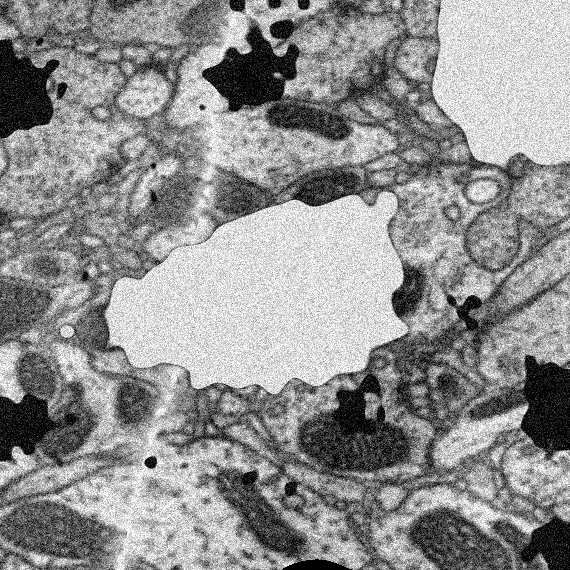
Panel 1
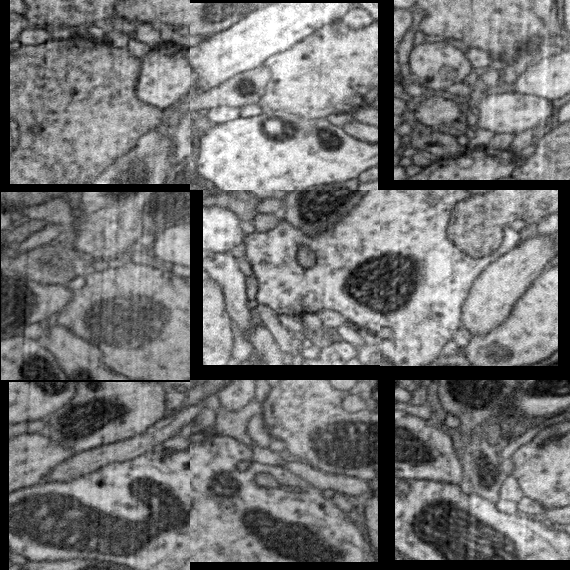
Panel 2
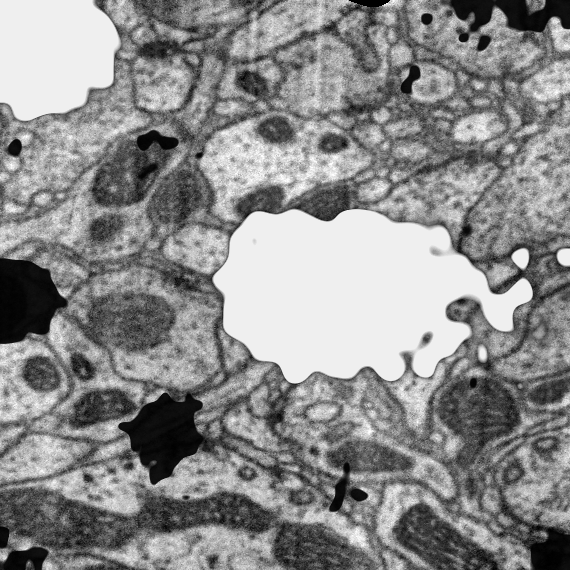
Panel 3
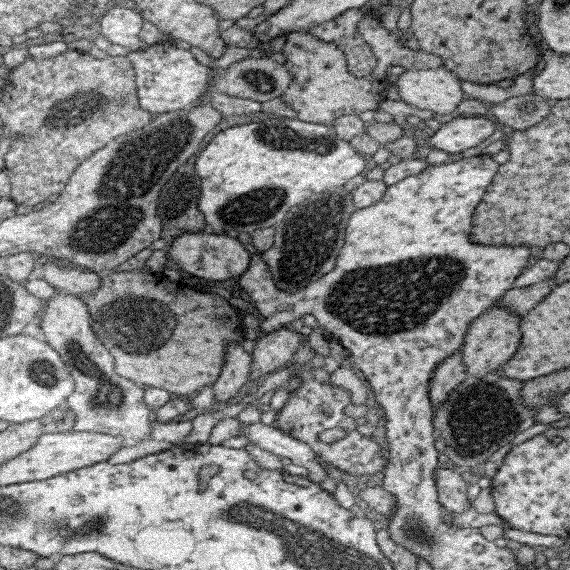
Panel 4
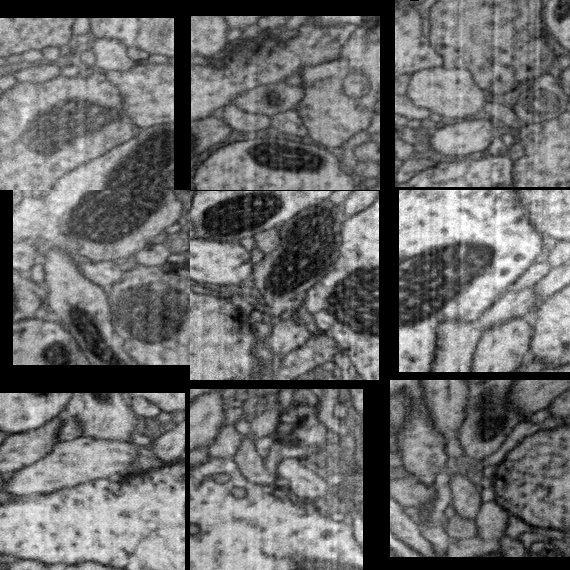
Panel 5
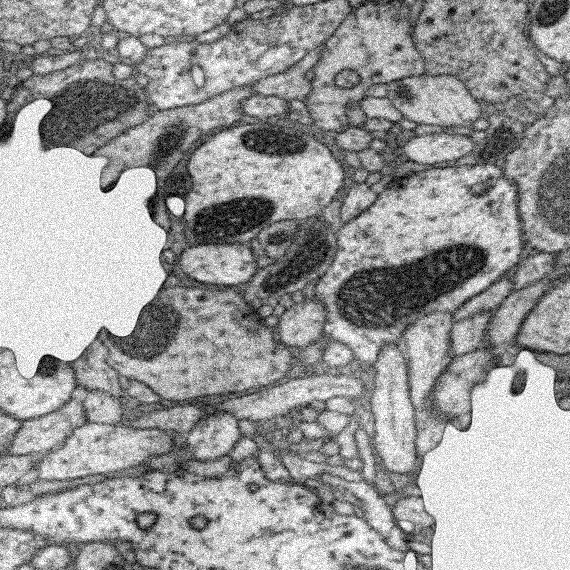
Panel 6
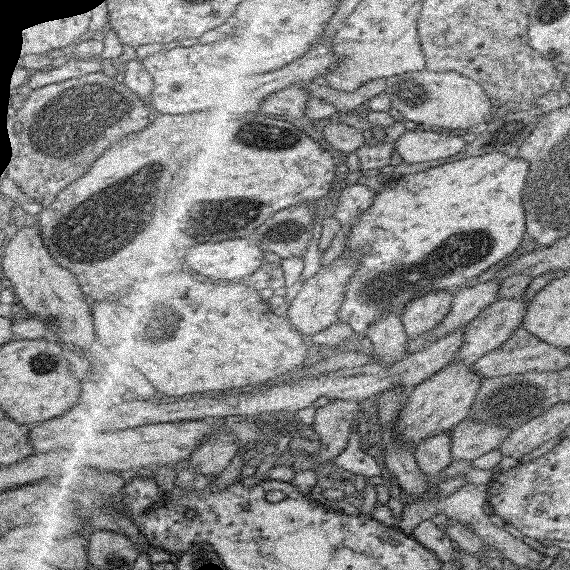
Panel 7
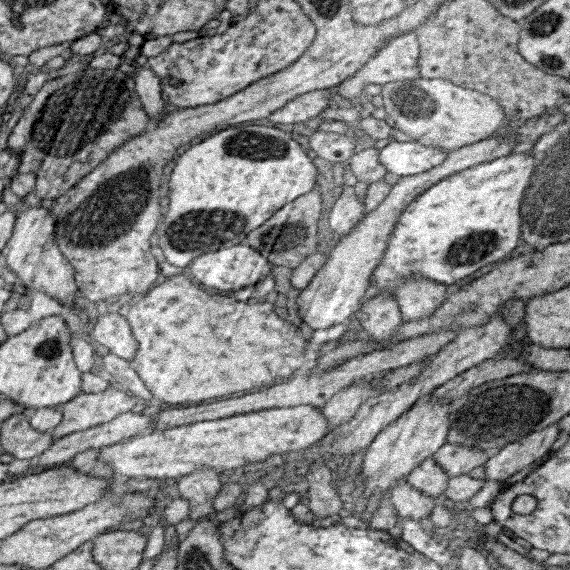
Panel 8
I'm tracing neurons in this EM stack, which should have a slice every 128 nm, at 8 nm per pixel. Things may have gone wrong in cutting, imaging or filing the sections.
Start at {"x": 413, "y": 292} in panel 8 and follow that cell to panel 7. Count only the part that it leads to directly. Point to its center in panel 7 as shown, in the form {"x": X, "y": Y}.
{"x": 423, "y": 316}

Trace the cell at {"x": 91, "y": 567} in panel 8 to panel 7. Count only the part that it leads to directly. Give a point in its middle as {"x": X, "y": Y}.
{"x": 71, "y": 555}

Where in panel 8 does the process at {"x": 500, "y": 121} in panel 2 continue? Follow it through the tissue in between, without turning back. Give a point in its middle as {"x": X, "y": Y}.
{"x": 405, "y": 159}

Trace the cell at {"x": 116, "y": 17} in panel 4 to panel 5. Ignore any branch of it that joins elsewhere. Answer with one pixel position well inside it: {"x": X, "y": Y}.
{"x": 111, "y": 55}

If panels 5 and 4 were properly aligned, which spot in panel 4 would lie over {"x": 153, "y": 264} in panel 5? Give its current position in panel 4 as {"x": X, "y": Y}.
{"x": 141, "y": 279}

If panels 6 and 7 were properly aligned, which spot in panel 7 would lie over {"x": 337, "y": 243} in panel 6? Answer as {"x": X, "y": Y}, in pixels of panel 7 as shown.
{"x": 340, "y": 236}

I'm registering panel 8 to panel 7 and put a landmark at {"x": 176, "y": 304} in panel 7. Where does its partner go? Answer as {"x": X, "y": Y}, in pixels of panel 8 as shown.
{"x": 174, "y": 311}

